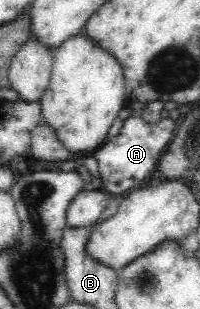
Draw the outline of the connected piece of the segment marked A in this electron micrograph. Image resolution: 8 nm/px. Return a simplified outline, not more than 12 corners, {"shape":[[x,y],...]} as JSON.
{"shape":[[126,118],[93,152],[103,191],[133,190],[158,166],[176,121]]}

